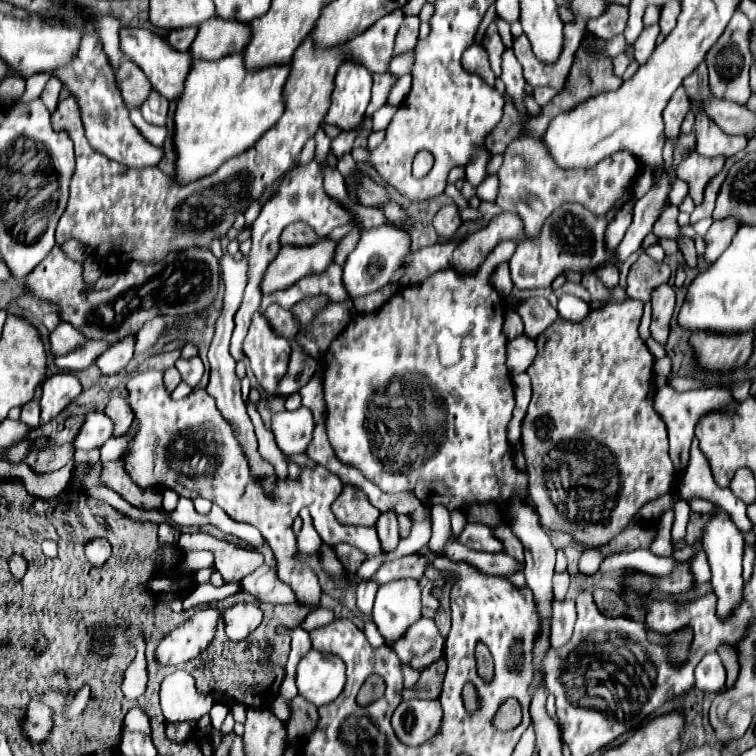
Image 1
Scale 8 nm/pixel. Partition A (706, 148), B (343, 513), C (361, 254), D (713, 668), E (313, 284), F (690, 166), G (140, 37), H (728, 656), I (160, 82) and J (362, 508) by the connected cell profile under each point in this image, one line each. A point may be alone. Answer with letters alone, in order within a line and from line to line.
A
B J
C
D
E
F
G I
H

